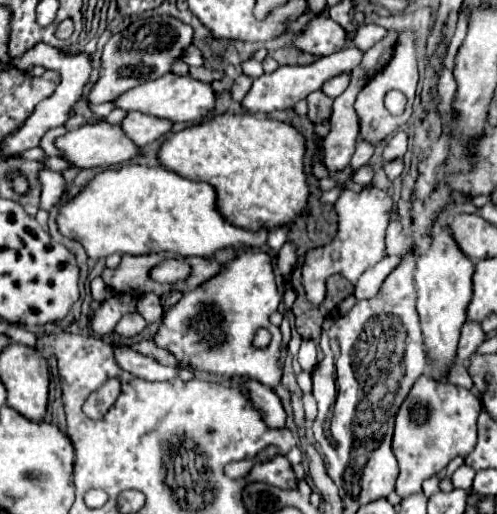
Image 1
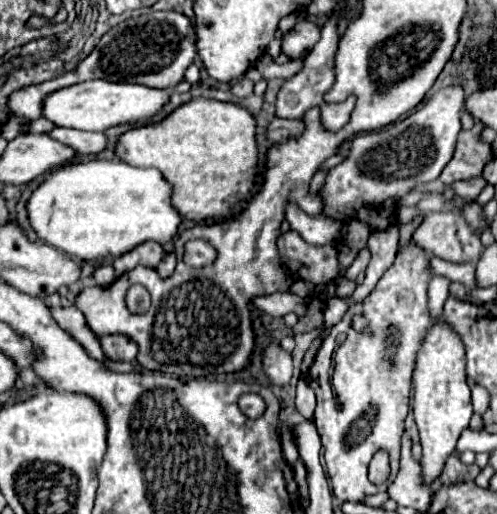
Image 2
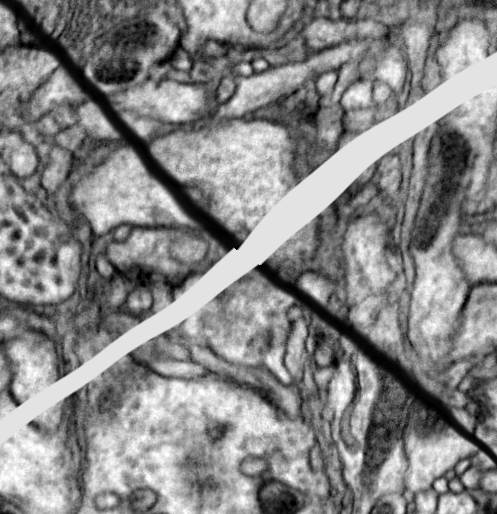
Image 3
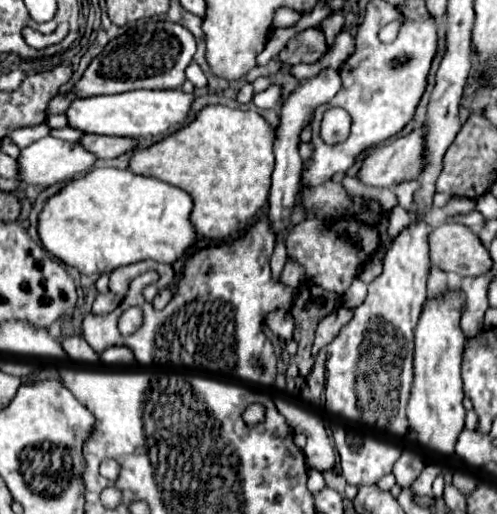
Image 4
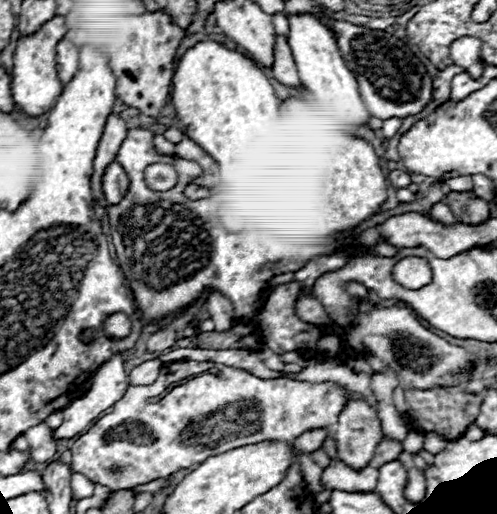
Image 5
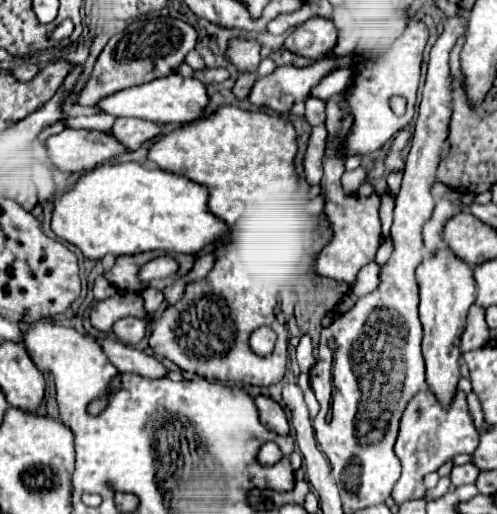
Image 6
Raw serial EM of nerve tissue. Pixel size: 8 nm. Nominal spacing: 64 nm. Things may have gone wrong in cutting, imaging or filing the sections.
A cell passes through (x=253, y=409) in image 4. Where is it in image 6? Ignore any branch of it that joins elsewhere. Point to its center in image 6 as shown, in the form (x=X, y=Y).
(x=271, y=415)

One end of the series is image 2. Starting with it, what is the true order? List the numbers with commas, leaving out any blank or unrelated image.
2, 5, 4, 6, 1, 3

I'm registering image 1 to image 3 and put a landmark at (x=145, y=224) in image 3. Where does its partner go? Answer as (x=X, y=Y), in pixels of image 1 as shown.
(x=139, y=251)

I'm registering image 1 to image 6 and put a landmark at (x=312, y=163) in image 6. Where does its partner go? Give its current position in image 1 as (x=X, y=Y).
(x=312, y=163)

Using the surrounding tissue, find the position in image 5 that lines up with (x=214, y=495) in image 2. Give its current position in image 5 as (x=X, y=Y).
(x=20, y=333)

